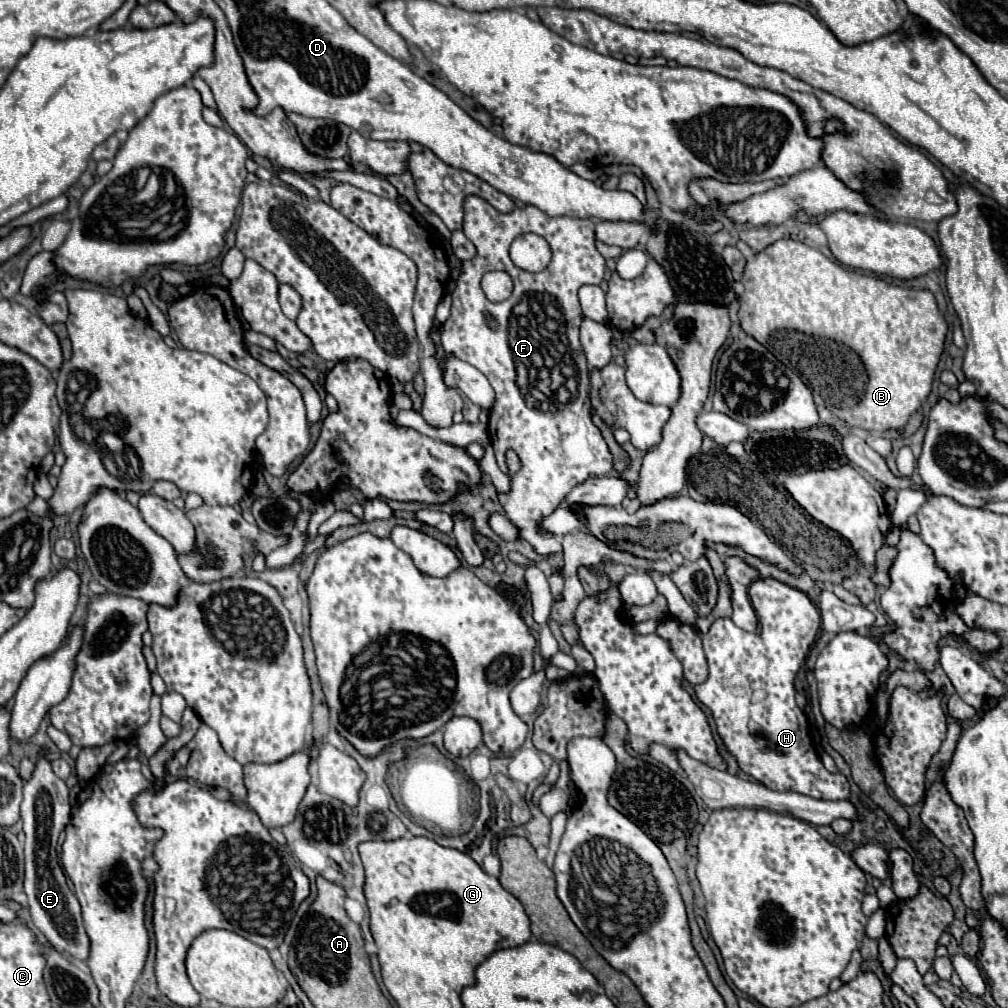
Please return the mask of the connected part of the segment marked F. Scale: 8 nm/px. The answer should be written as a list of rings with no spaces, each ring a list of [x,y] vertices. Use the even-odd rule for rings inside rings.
[[[469,195],[463,207],[463,233],[475,245],[477,255],[461,261],[461,273],[451,293],[451,317],[441,325],[441,345],[477,367],[495,391],[495,403],[489,409],[489,439],[497,465],[507,473],[507,449],[515,449],[521,459],[521,469],[511,479],[511,491],[499,495],[507,517],[523,531],[521,537],[537,555],[561,553],[559,539],[543,535],[535,523],[543,515],[551,515],[573,487],[611,469],[611,453],[591,421],[589,365],[579,343],[581,307],[577,299],[581,285],[603,281],[605,259],[595,247],[591,219],[555,219],[533,205],[499,213],[477,195]],[[523,233],[541,235],[553,251],[551,263],[539,273],[519,269],[509,259],[509,245]],[[487,271],[505,271],[513,279],[513,295],[507,301],[493,303],[485,297],[481,277]],[[487,315],[497,317],[497,327],[489,325]]]

